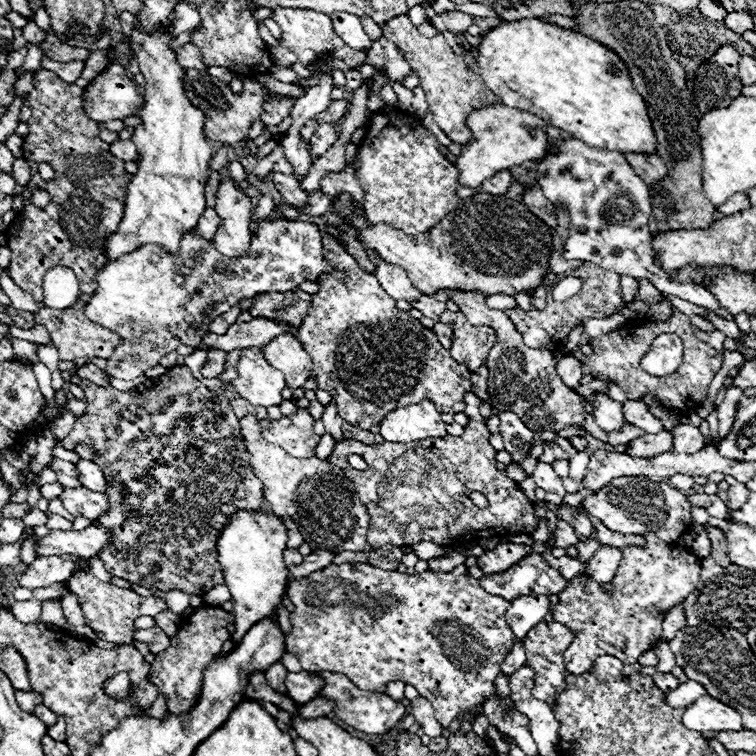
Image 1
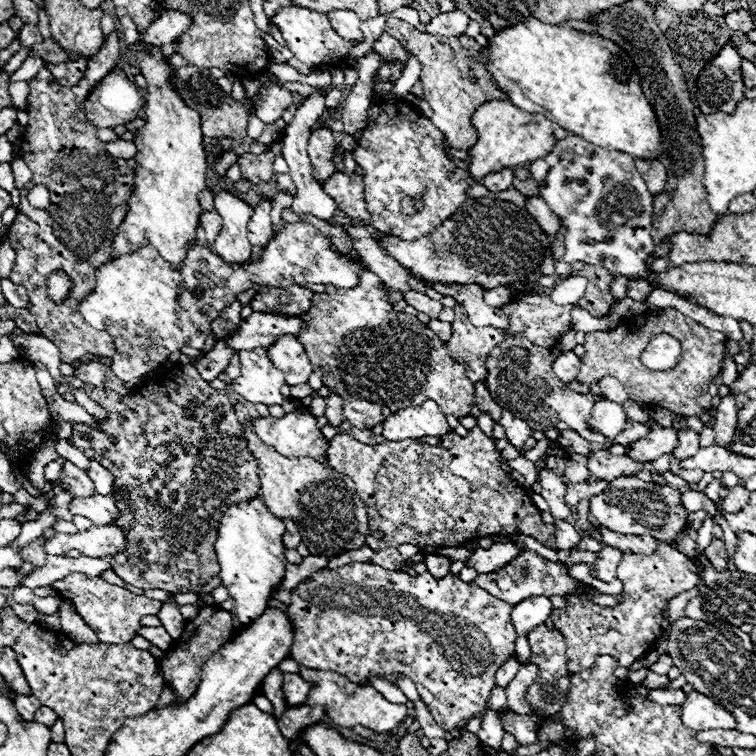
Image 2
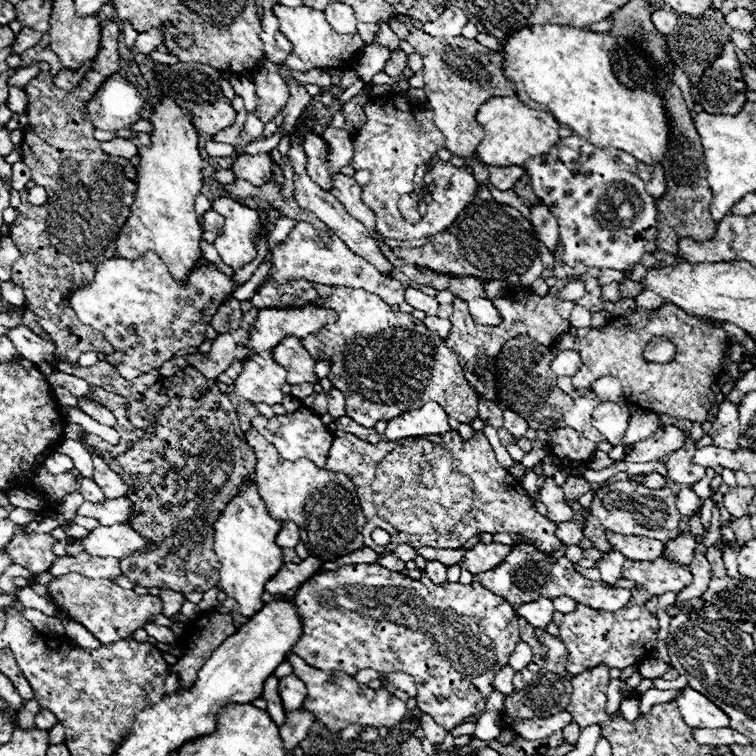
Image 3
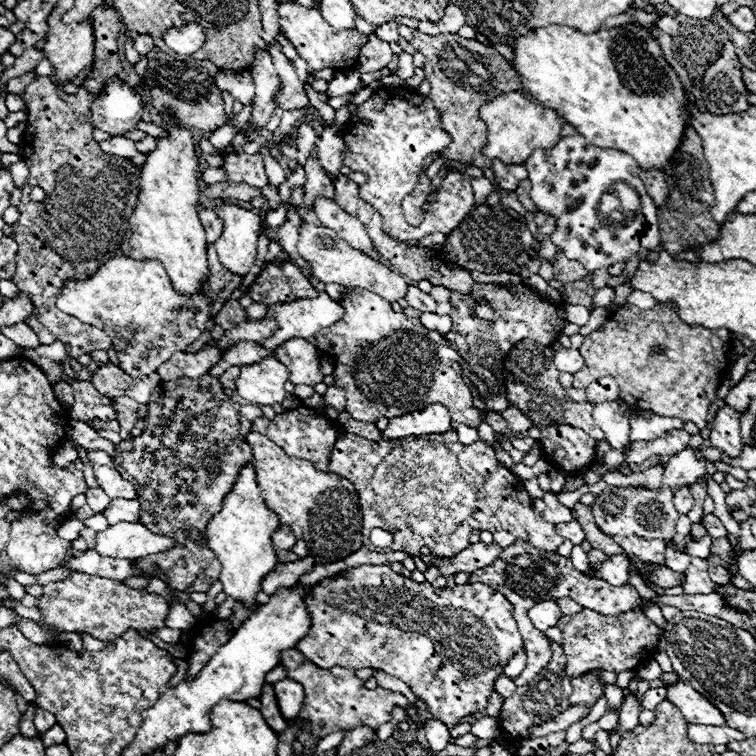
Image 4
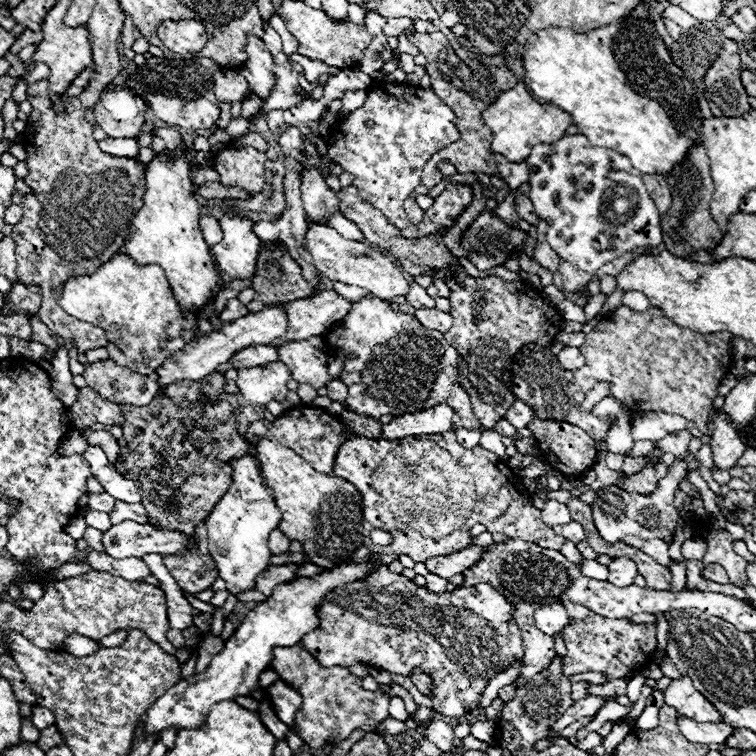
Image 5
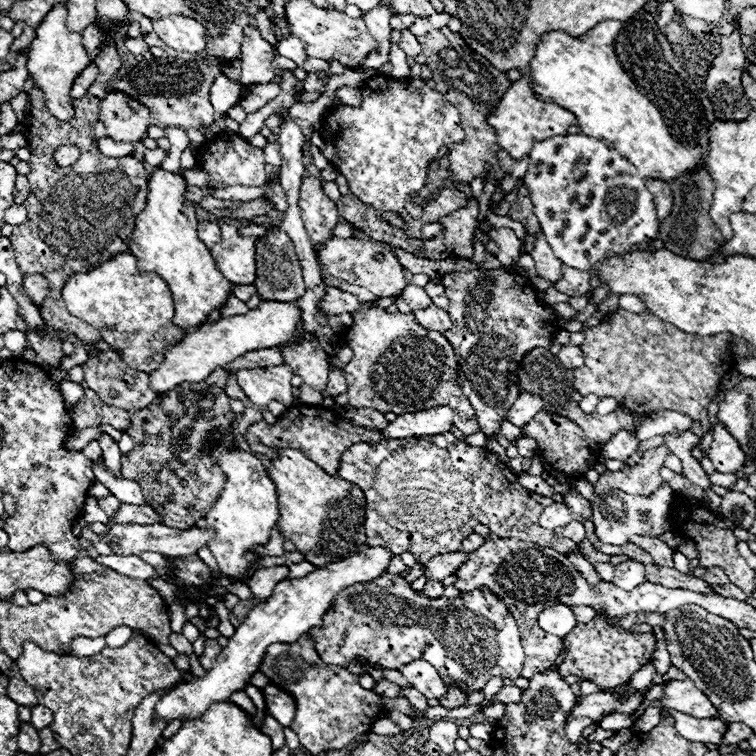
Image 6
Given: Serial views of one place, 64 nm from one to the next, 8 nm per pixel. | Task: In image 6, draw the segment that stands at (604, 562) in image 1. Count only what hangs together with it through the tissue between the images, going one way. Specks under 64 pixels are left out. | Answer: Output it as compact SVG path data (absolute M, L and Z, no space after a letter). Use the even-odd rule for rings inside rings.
M628 560L628 562L622 562L622 564L616 564L614 566L614 578L612 578L612 584L624 588L624 590L634 590L638 588L640 584L646 582L646 570L644 570L644 564L636 562L636 560Z

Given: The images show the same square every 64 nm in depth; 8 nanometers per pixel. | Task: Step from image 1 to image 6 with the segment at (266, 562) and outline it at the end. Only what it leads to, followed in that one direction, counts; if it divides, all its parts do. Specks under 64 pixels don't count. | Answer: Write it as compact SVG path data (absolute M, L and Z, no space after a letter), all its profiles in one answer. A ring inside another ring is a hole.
M216 444L210 452L210 458L224 472L226 484L206 514L208 526L216 530L216 540L212 540L208 548L214 554L222 576L240 580L248 564L256 560L256 556L248 554L250 546L266 544L270 530L278 522L278 516L280 516L278 494L276 494L276 486L272 484L266 472L266 466L254 454L244 452L242 448L230 450L222 444Z

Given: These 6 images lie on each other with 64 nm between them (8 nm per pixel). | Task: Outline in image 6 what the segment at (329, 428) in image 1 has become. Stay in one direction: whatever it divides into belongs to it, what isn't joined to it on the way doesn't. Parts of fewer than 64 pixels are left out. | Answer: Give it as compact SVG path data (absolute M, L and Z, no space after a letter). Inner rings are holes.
M330 370L330 380L326 386L326 392L330 396L340 396L342 392L346 392L346 382L344 382L344 372L342 370Z

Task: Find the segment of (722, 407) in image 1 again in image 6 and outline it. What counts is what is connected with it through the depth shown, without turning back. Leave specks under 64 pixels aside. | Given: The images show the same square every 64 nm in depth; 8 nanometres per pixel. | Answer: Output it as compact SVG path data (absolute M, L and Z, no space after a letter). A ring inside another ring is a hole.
M716 424L714 428L714 442L708 454L716 472L722 472L722 474L736 474L742 470L746 462L746 456L740 444L730 436L730 432L726 432L722 424Z

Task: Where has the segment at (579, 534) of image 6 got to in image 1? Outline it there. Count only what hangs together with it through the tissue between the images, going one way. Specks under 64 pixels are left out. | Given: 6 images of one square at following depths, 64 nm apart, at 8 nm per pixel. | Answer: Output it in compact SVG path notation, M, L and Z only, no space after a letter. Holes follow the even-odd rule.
M558 520L554 536L556 536L556 542L554 542L556 548L568 548L568 546L576 546L580 542L580 538L574 532L574 528L564 520Z

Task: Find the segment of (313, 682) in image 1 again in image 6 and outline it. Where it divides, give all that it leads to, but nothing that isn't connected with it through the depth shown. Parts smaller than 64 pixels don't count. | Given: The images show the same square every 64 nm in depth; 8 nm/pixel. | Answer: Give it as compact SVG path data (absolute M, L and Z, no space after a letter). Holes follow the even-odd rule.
M264 686L262 694L266 702L266 714L270 714L282 726L290 726L294 720L294 700L276 686Z

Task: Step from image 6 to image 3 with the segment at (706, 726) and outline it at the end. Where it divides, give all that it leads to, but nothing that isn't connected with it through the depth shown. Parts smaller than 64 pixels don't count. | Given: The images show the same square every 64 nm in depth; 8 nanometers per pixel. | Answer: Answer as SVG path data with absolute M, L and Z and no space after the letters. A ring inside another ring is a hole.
M692 728L692 738L698 744L708 746L728 746L728 744L750 744L748 736L732 730L732 728Z

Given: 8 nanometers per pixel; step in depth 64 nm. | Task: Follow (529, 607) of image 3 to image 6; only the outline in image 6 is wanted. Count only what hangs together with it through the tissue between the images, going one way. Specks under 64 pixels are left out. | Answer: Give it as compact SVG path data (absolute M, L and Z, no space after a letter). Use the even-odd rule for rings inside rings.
M556 604L552 608L546 608L538 617L539 626L556 636L564 637L578 624L574 612L570 610L570 606L564 604Z

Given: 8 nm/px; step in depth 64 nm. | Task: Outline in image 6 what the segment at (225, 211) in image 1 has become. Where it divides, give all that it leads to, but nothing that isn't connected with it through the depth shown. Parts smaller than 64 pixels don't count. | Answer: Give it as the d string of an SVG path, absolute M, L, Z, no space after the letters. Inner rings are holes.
M220 224L222 240L210 250L216 268L232 284L254 284L256 280L256 238L238 236L232 224Z

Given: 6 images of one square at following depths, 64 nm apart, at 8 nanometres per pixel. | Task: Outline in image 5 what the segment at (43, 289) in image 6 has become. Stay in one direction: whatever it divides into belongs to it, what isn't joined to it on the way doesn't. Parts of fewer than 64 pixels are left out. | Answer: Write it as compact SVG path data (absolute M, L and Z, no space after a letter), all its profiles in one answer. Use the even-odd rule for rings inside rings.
M16 284L10 294L6 296L6 306L4 310L10 312L10 310L22 310L26 316L32 316L38 312L42 304L42 290L32 284L32 286L26 286L26 284Z

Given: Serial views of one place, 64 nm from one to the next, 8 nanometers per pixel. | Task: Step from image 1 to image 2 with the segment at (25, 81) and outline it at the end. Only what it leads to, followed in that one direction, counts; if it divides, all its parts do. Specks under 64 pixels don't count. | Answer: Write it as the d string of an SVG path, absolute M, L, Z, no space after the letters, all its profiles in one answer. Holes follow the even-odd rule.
M12 82L10 84L10 98L12 98L12 106L16 110L24 110L26 108L26 98L28 98L28 82Z

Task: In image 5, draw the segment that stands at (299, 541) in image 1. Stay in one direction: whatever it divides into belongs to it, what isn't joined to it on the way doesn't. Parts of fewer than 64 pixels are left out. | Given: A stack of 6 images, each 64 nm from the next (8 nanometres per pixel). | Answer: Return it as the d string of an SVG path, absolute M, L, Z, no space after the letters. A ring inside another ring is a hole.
M278 528L270 532L268 548L270 548L270 552L272 552L272 554L282 554L282 552L288 552L288 546L290 546L288 538L286 538L286 536L284 536Z

